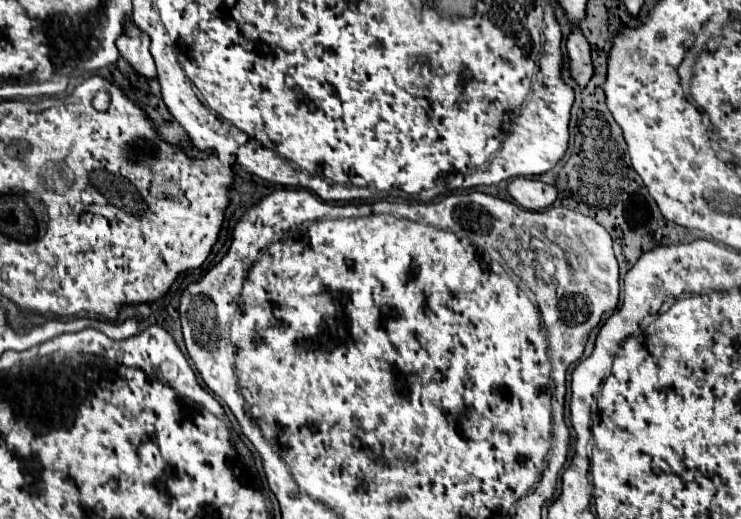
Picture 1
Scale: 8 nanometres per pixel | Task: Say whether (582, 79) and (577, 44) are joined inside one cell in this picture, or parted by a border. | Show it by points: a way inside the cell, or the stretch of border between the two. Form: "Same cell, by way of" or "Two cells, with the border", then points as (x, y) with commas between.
Same cell, by way of (579, 62)

